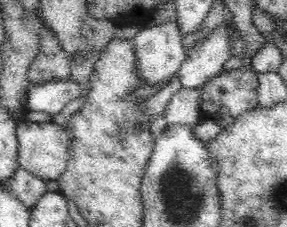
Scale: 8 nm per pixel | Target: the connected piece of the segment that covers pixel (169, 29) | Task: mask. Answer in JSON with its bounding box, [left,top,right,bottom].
[133,22,186,86]

